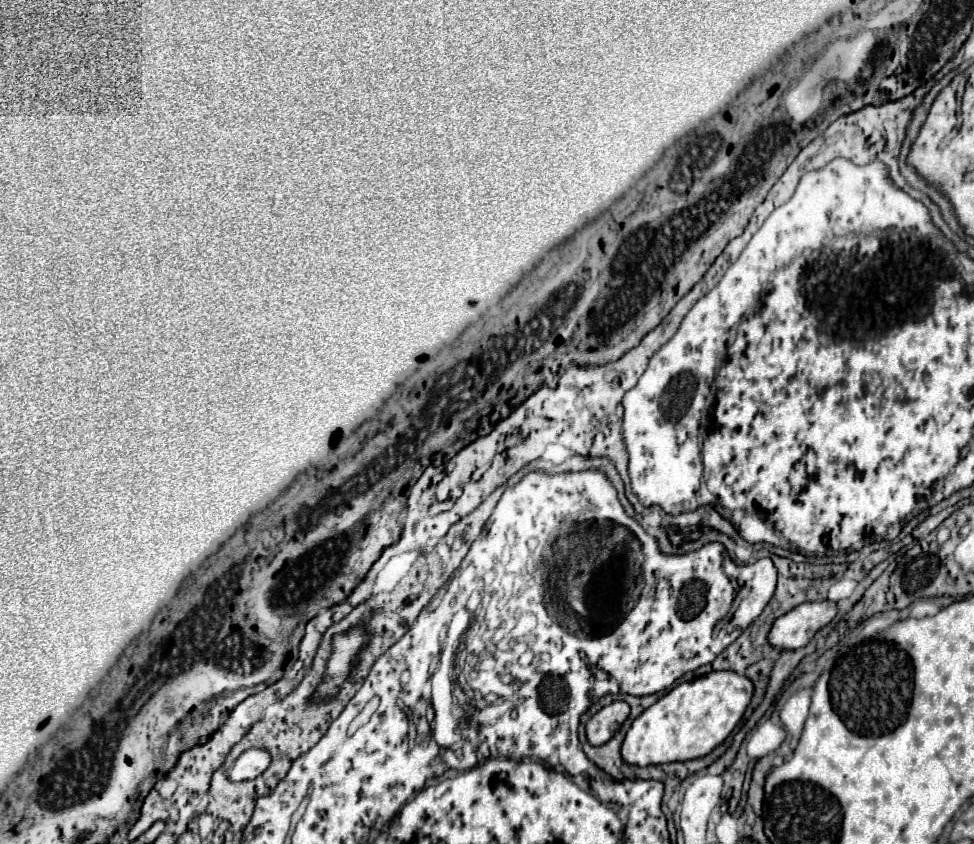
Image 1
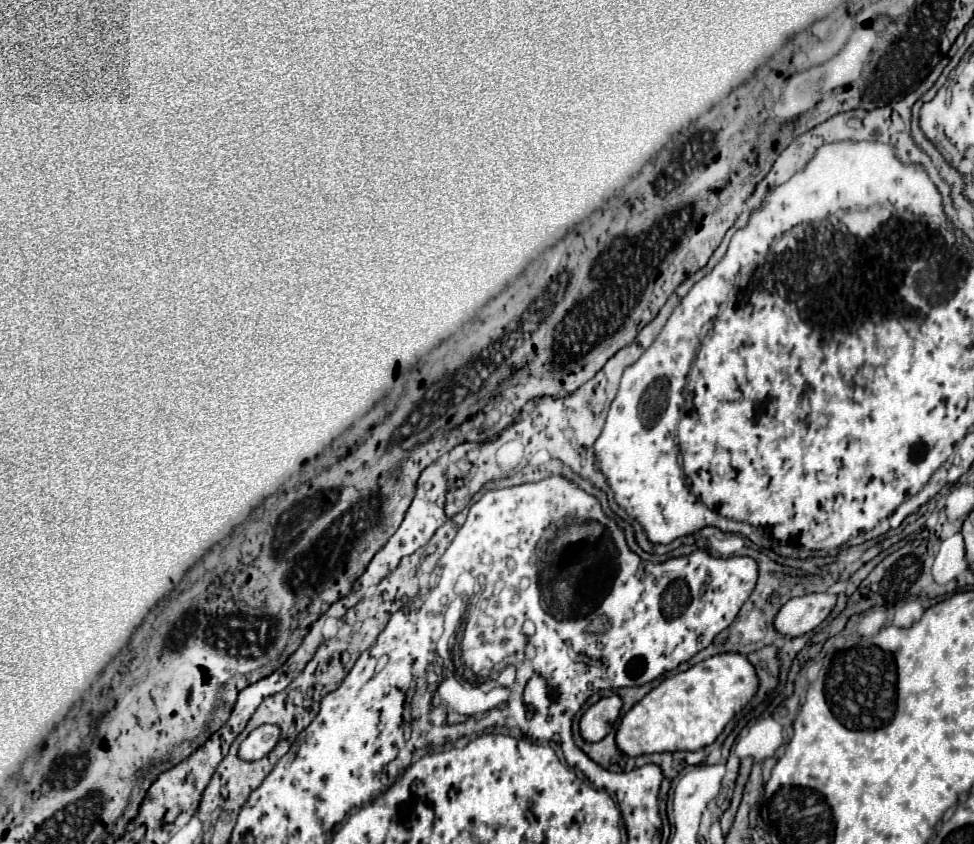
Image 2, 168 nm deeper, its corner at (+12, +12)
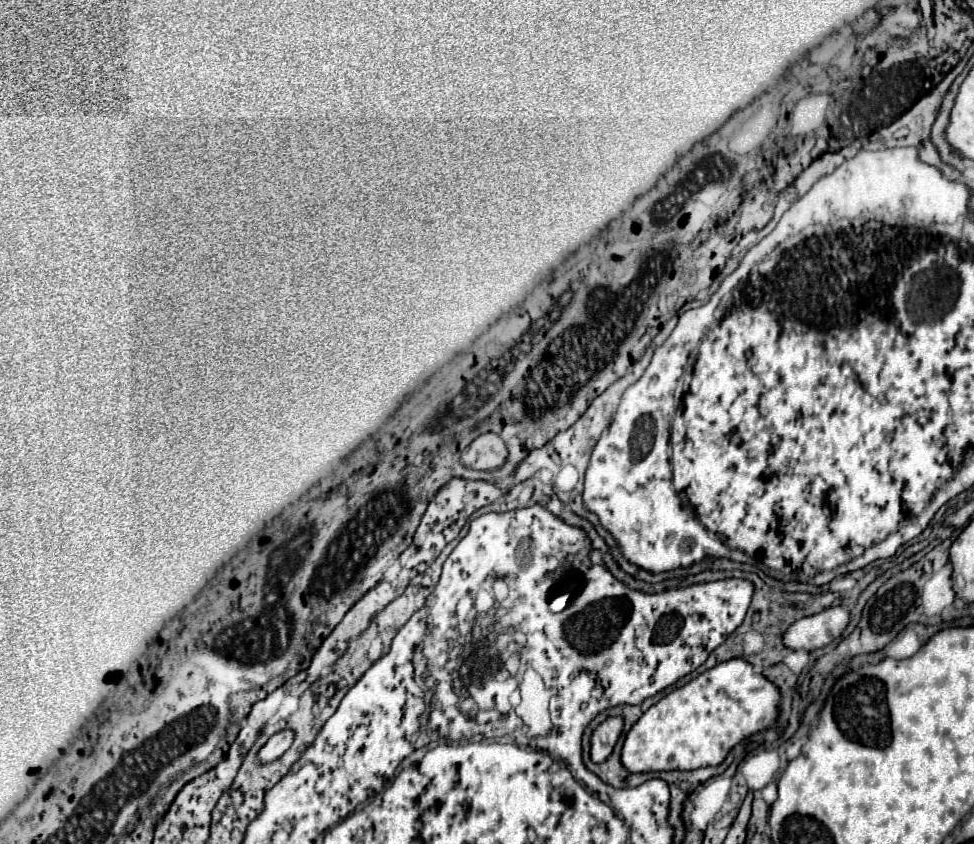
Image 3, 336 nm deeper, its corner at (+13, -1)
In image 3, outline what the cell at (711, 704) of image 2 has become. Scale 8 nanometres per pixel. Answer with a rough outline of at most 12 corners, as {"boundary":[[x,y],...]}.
{"boundary":[[729,659],[625,737],[631,773],[721,765],[779,717],[779,689]]}

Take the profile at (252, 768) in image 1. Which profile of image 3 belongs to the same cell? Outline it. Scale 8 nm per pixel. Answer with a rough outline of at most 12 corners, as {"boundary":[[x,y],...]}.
{"boundary":[[291,729],[273,735],[259,751],[261,763],[279,759],[293,743]]}

